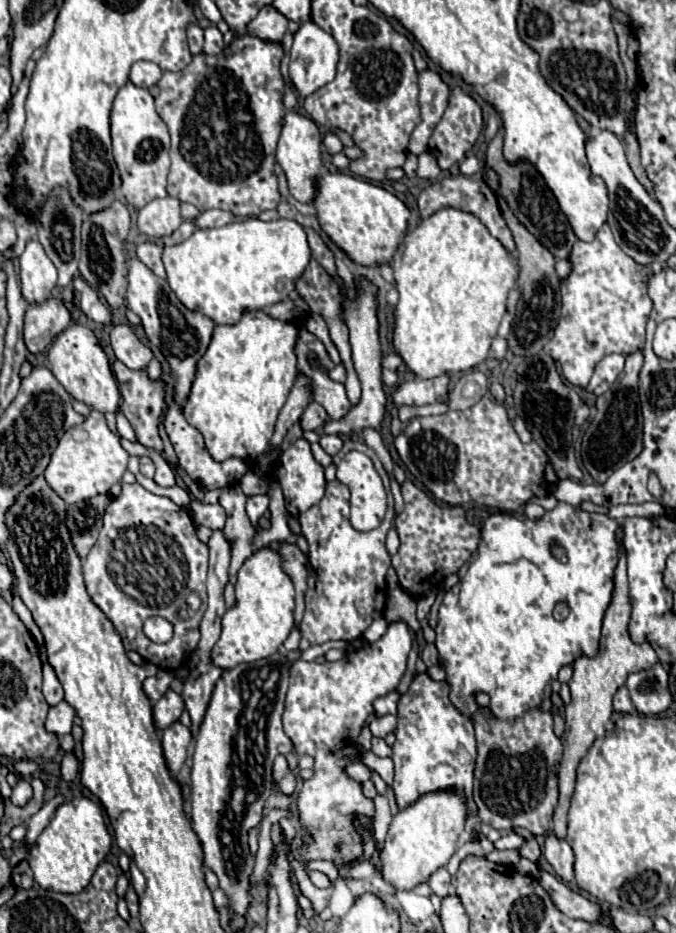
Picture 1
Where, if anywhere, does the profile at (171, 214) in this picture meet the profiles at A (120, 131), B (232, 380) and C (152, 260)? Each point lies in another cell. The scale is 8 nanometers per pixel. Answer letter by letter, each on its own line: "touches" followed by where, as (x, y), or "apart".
A: touches (151, 201)
B: apart
C: touches (151, 239)

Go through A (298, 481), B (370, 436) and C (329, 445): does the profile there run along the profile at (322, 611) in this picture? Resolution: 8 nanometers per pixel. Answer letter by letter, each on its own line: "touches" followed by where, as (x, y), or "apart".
A: touches (315, 503)
B: touches (374, 453)
C: touches (339, 450)

